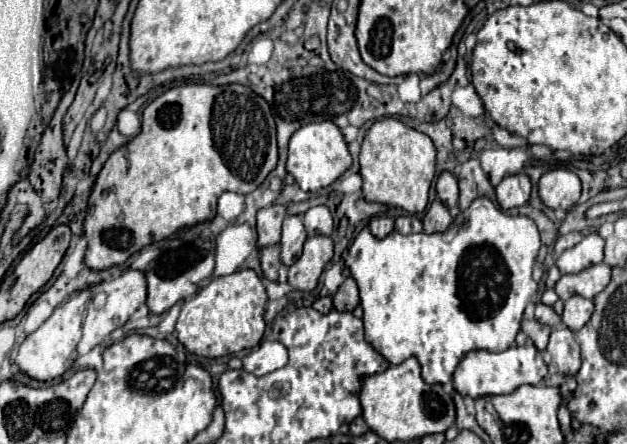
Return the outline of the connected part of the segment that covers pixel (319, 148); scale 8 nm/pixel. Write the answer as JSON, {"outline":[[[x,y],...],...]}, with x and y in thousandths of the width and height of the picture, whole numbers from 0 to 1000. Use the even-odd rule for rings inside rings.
{"outline":[[[531,273],[493,277],[493,282],[480,286],[461,318],[458,385],[470,399],[474,417],[483,430],[506,430],[506,426],[528,417],[557,376],[560,376],[560,349],[557,349],[553,322],[547,313],[544,291]]]}

